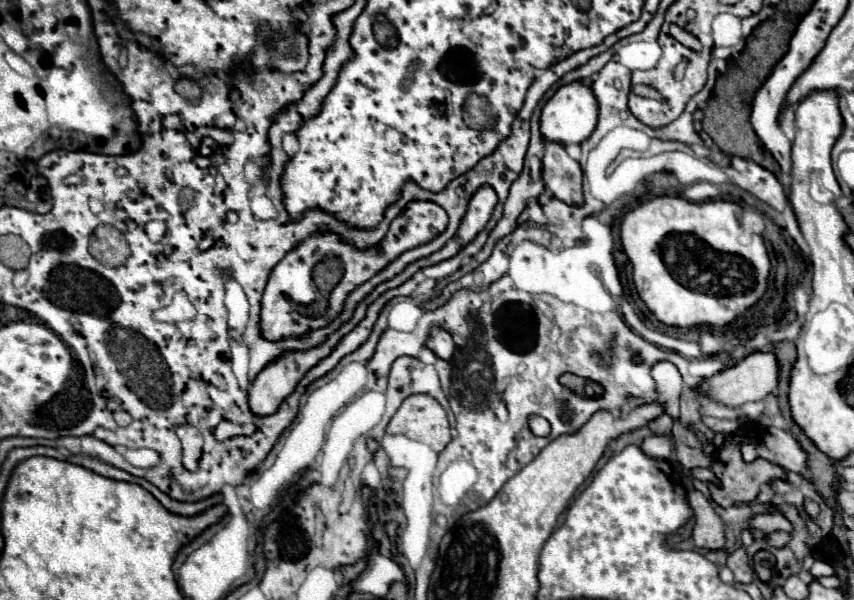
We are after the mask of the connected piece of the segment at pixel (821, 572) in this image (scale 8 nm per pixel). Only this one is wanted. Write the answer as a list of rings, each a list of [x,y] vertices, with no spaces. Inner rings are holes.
[[[814,560],[814,566],[810,568],[810,572],[814,578],[820,578],[820,576],[832,576],[834,568],[830,564],[826,564],[824,560]]]

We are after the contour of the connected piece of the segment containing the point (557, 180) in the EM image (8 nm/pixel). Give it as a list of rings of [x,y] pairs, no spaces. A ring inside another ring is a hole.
[[[546,144],[542,158],[542,180],[550,194],[568,206],[582,208],[582,170],[576,160],[566,154],[560,144]]]

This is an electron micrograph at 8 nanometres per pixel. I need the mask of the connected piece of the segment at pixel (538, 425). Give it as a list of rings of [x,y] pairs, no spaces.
[[[530,416],[528,424],[530,424],[530,430],[536,436],[548,436],[548,432],[550,432],[550,424],[544,418],[540,418],[540,416]]]

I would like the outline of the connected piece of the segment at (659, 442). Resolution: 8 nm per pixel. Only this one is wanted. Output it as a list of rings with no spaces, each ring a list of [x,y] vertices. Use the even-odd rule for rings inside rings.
[[[652,434],[644,440],[642,450],[658,460],[668,460],[672,456],[672,440],[674,436],[670,434]]]

